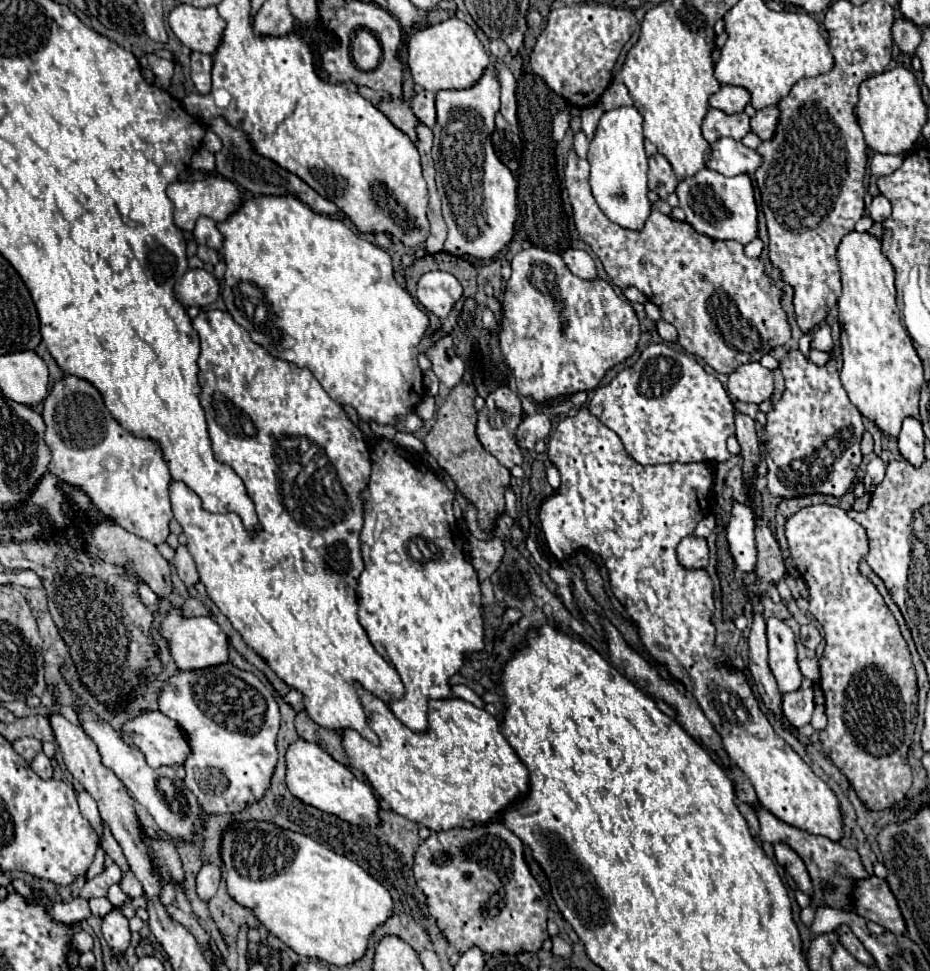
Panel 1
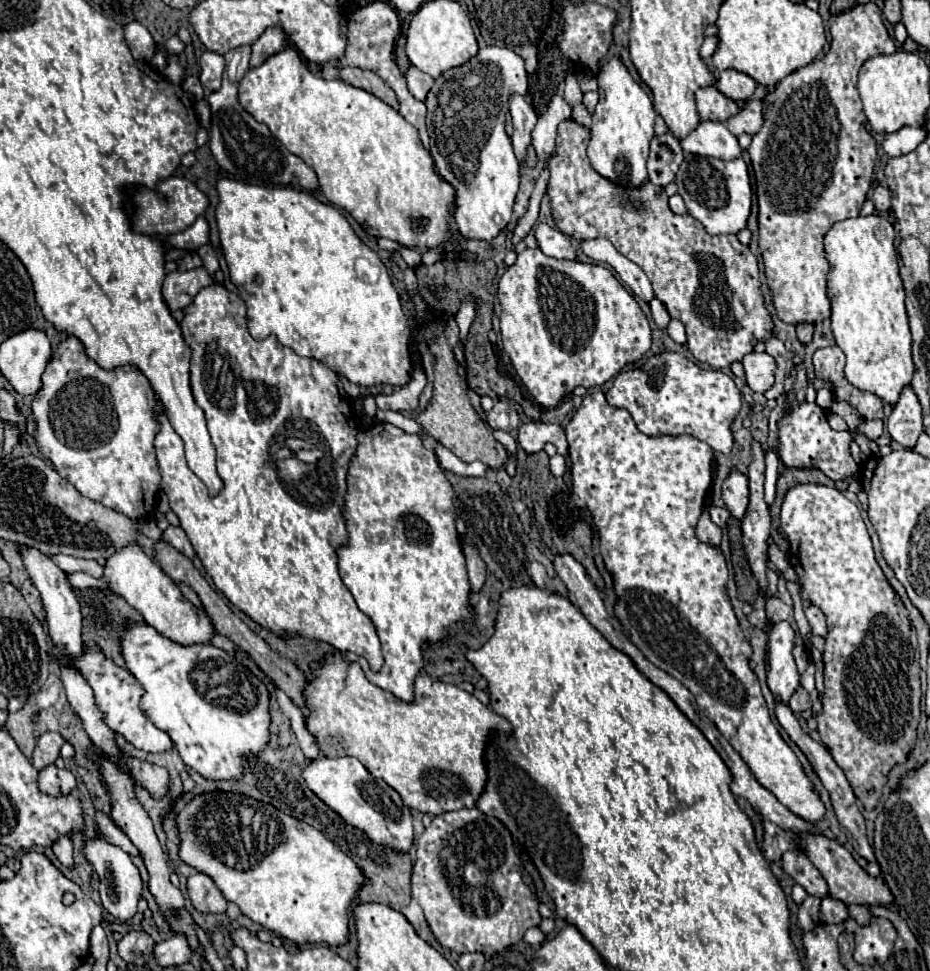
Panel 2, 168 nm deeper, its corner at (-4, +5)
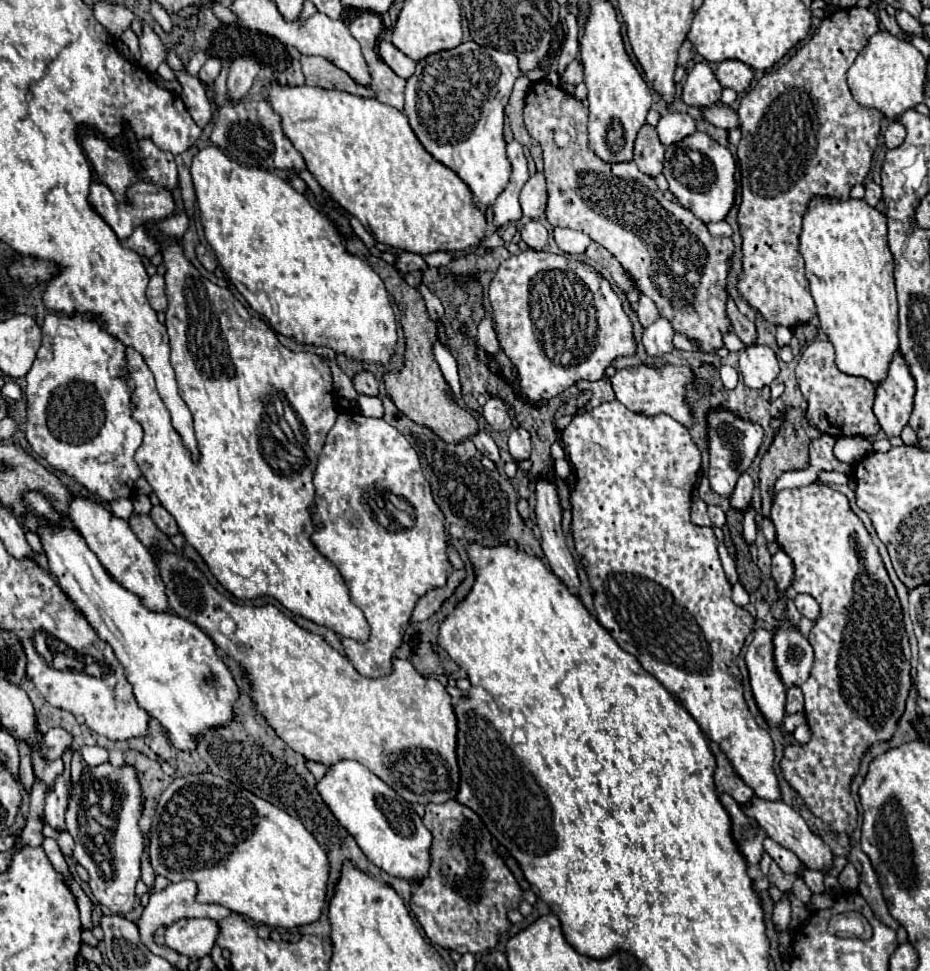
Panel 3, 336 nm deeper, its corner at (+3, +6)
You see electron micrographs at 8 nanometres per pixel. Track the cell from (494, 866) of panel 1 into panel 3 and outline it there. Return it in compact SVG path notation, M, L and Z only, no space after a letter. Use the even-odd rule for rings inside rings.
M458 801L450 803L428 803L424 825L432 833L432 845L430 845L430 869L424 879L420 879L414 885L412 897L410 897L410 909L416 915L418 923L422 925L428 939L450 951L458 953L482 953L490 951L498 945L498 939L504 937L510 931L508 911L518 909L522 903L522 889L510 869L506 867L504 859L494 851L492 847L492 835L482 823L482 819L468 807L464 807Z

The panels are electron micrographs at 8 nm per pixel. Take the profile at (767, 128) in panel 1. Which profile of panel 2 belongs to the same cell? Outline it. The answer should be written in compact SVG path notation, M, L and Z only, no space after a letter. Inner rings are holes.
M749 100L737 116L731 116L727 120L727 128L739 136L739 134L757 134L763 126L763 106L761 100Z

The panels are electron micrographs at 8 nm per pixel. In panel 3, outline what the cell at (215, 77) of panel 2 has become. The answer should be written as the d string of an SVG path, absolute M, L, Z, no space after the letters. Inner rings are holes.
M208 57L206 59L206 63L202 65L202 69L200 69L200 73L198 73L198 77L200 77L200 81L204 81L206 85L212 85L212 81L218 77L218 73L220 73L220 59L216 59L216 57Z

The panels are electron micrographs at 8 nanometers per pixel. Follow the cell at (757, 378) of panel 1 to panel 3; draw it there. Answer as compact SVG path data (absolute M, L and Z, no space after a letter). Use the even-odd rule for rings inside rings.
M748 345L740 351L740 373L748 387L762 389L764 385L770 385L778 371L778 359L770 347Z

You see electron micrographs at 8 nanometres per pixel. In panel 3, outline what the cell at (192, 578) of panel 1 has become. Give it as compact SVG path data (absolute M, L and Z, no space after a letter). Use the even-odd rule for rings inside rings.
M158 505L158 507L152 507L152 511L150 511L150 517L152 517L152 521L156 523L156 527L162 531L162 533L166 533L168 537L172 537L172 535L178 535L178 527L176 527L176 521L174 521L174 517L162 507L162 505Z

